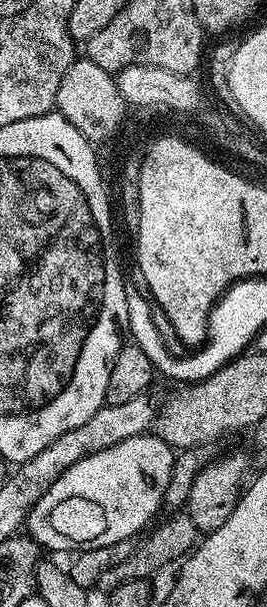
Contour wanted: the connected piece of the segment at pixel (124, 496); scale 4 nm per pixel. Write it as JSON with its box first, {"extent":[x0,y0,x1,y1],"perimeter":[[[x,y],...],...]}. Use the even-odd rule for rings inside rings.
{"extent":[27,434,175,554],"perimeter":[[[146,434],[127,438],[127,442],[119,442],[119,446],[99,450],[99,454],[91,454],[75,462],[71,470],[59,474],[59,482],[55,482],[55,486],[51,486],[51,490],[47,490],[47,494],[43,494],[43,498],[39,498],[31,510],[27,521],[28,535],[42,549],[50,548],[53,552],[68,554],[133,540],[136,532],[144,533],[158,519],[157,511],[165,504],[165,491],[167,482],[171,482],[174,459],[175,449],[171,445],[163,442],[156,434]]]}

